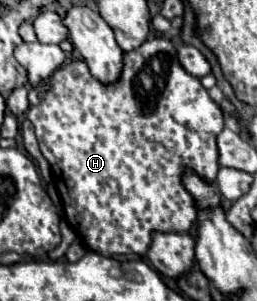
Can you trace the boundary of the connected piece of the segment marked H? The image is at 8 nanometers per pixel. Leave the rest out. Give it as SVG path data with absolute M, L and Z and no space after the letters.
M155 37L145 41L141 47L123 53L123 71L121 77L113 83L113 85L103 85L99 83L87 63L83 59L79 61L71 61L67 65L63 65L61 69L57 69L51 79L49 79L49 89L43 93L39 105L29 107L27 111L27 119L33 123L41 153L47 157L51 171L53 171L53 179L55 179L55 187L61 193L61 201L63 201L63 209L65 209L65 217L69 219L71 229L75 231L75 235L79 237L81 243L85 243L85 247L93 253L101 253L103 257L113 257L113 255L121 255L121 253L137 253L137 255L145 255L151 243L151 233L153 231L175 231L175 233L187 233L195 221L197 221L197 203L193 201L193 195L185 189L183 185L183 173L187 169L191 169L193 173L197 173L205 183L209 185L217 185L217 169L219 169L219 153L217 153L217 135L221 133L221 129L225 127L225 121L221 117L219 107L213 103L213 99L207 95L207 91L201 87L199 79L189 75L177 61L177 51L173 47L171 41L163 39L163 37Z

